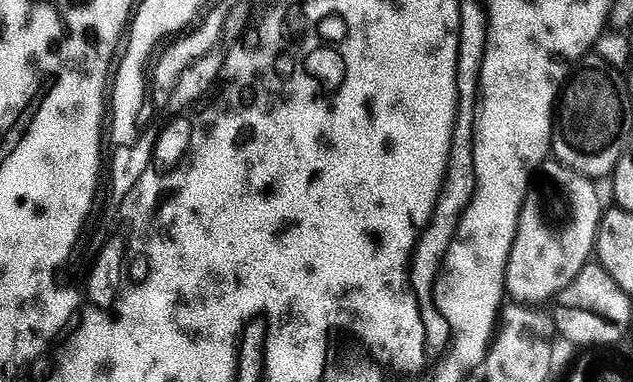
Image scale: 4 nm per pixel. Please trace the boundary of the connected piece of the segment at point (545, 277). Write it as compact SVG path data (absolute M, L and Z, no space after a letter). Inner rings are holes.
M555 159L546 160L536 170L531 181L531 189L536 193L549 193L546 197L530 195L525 198L525 206L521 208L515 243L511 247L511 255L505 272L505 292L516 304L530 307L541 307L544 301L552 302L567 286L590 264L595 253L597 231L601 228L603 208L601 197L597 194L598 186L589 178L571 171ZM557 193L565 193L565 202L560 205L561 197Z

